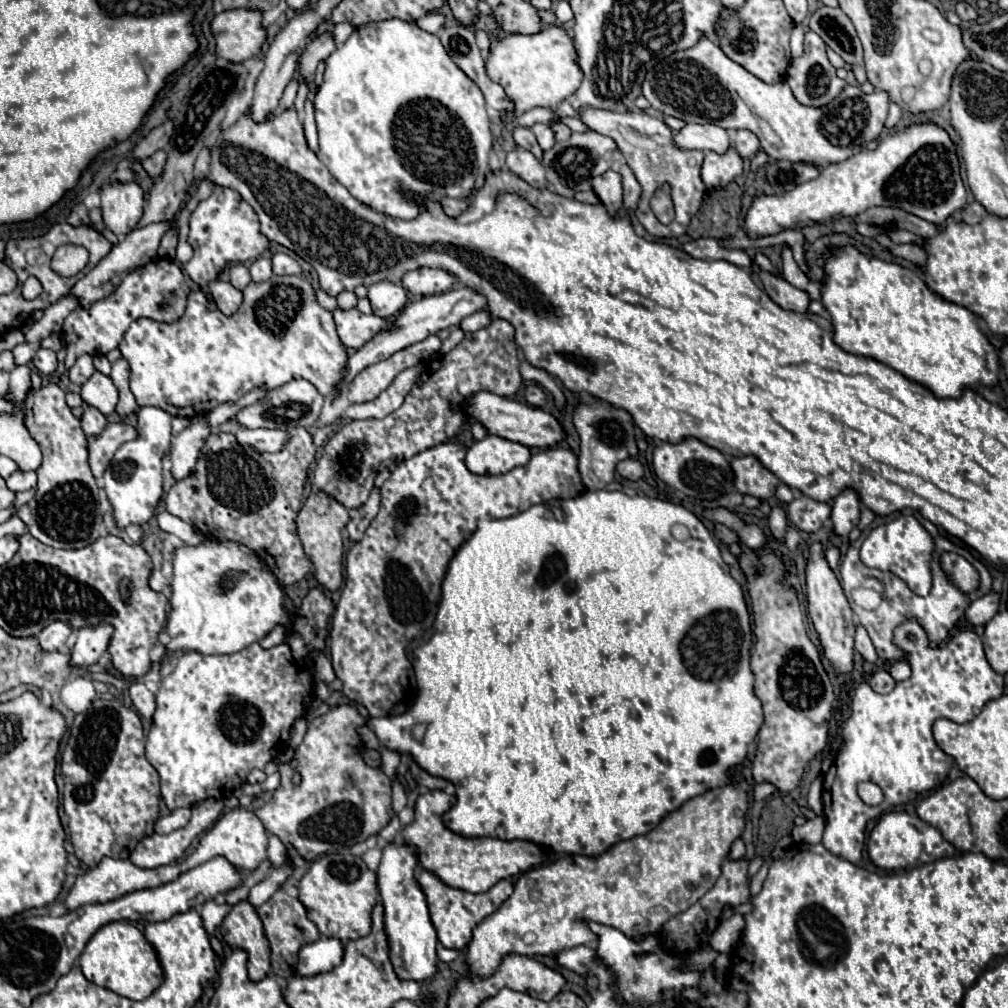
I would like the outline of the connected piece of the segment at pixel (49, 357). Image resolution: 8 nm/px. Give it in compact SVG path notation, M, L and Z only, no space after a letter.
M40 348L32 358L32 364L40 374L52 374L56 370L56 352Z

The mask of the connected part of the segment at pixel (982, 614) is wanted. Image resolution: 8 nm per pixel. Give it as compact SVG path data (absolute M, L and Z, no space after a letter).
M990 592L990 594L986 594L986 596L980 596L978 600L974 600L974 602L968 606L966 618L968 618L968 622L972 622L974 626L986 624L986 622L998 612L998 606L1000 606L1000 594Z

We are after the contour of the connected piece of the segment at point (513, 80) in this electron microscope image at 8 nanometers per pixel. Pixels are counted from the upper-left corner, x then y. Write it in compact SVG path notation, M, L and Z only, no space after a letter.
M548 24L538 34L502 36L486 58L486 70L488 76L506 90L506 96L514 102L516 114L536 106L552 108L574 94L574 90L582 84L582 70L578 66L574 40L560 24Z

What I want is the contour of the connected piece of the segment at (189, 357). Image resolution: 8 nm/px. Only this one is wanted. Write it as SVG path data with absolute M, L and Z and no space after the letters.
M274 276L266 282L250 282L242 294L244 302L232 316L208 310L204 292L192 290L188 294L186 312L176 322L166 324L140 318L130 324L118 348L130 364L130 388L138 406L158 406L172 416L192 418L222 402L236 402L252 388L260 386L270 392L292 378L312 382L318 392L332 402L340 398L342 378L346 378L346 346L342 346L336 334L332 314L318 304L310 282L304 276Z

